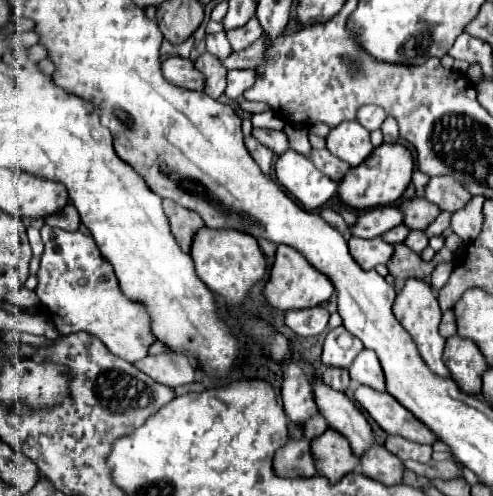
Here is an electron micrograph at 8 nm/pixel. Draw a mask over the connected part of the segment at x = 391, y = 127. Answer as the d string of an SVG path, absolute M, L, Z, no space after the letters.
M388 117L380 129L384 133L386 143L398 143L400 141L400 129L398 129L398 123L394 117Z

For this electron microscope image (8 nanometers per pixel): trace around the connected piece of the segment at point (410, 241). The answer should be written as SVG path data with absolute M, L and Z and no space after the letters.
M412 231L412 233L406 237L404 243L406 243L414 253L422 253L422 251L426 249L426 245L428 245L428 239L424 237L422 231Z

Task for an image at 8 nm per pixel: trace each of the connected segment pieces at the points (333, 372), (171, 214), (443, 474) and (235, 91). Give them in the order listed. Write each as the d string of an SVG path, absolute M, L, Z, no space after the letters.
M326 369L324 375L322 375L324 383L336 391L342 391L346 393L348 391L348 385L350 385L350 377L348 377L348 371L346 369Z
M162 201L162 207L164 207L164 213L172 225L172 231L178 239L178 245L180 249L184 249L186 253L190 253L190 247L192 247L192 241L194 241L194 235L198 233L198 229L204 227L204 221L200 219L198 213L192 213L180 205L176 205L174 201Z
M406 461L406 469L414 471L416 475L428 477L428 479L452 479L460 477L460 471L454 461L428 461L428 463L416 463L416 461Z
M246 69L246 71L228 71L228 87L226 87L226 97L228 99L238 99L256 79L254 69Z

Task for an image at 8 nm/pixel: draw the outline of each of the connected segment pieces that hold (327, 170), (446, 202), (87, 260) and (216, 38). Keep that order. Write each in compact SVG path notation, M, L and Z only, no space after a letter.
M312 149L312 153L310 153L310 159L312 159L312 163L316 163L316 167L324 173L324 175L328 175L332 181L336 181L338 185L340 185L340 181L344 179L344 173L350 169L350 165L348 163L344 163L342 159L338 159L338 157L334 157L332 153L328 153L326 149Z
M442 175L442 177L432 177L426 183L424 199L438 205L442 211L456 213L468 205L472 193L452 175Z
M44 225L40 229L42 233L42 241L44 241L44 255L40 259L40 271L38 271L38 287L36 287L36 295L40 297L40 303L52 313L50 319L54 321L56 329L60 335L70 335L70 333L78 333L84 331L88 335L100 337L100 341L118 357L134 363L138 359L144 359L148 353L148 347L152 345L154 337L148 329L148 315L144 313L144 309L140 309L140 305L126 301L126 297L120 293L114 269L110 265L110 261L106 261L102 257L102 253L98 251L96 243L92 241L90 235L82 235L80 231L68 233L50 225Z
M224 31L214 33L214 35L206 35L204 41L206 41L206 51L212 53L214 57L218 57L218 59L226 59L232 53L230 43L228 43Z

